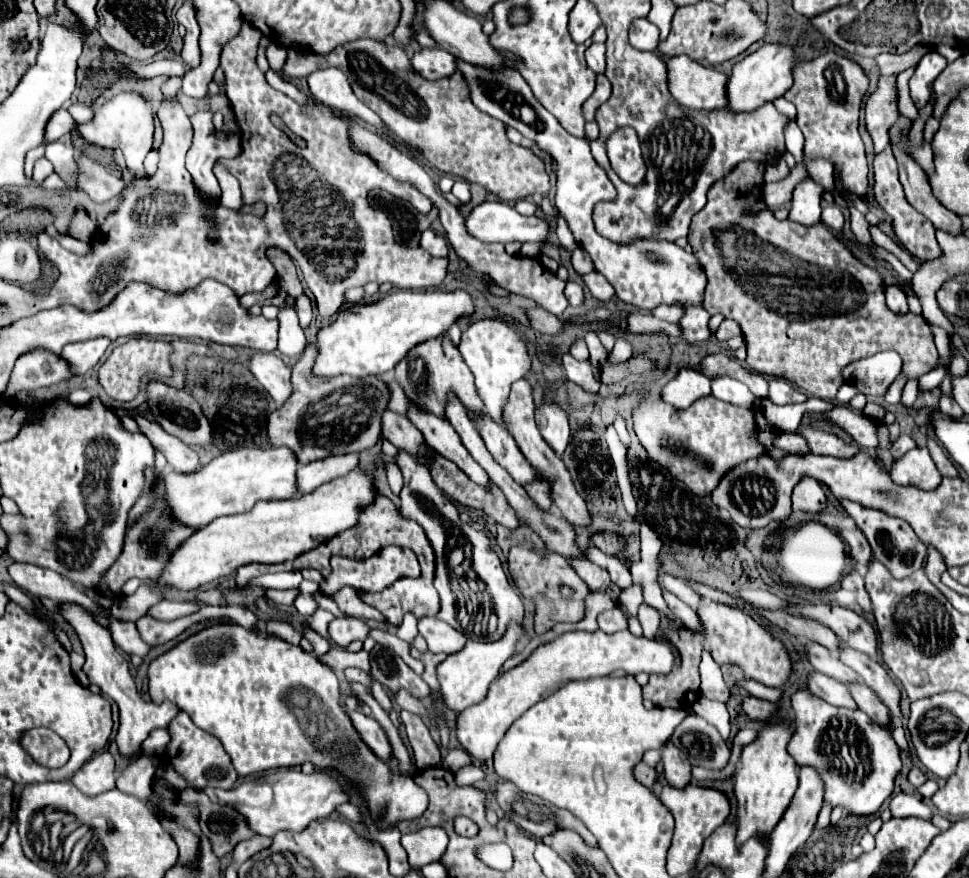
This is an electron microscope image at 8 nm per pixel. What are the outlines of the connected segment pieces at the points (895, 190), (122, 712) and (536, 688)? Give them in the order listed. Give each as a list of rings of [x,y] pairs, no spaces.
[[[885,148],[879,156],[875,156],[875,198],[877,202],[883,206],[883,210],[893,218],[893,228],[897,232],[897,238],[901,240],[901,244],[917,258],[921,260],[933,260],[937,256],[941,256],[941,248],[935,240],[935,228],[933,224],[929,224],[929,220],[925,220],[923,214],[919,214],[905,198],[901,182],[897,178],[897,162],[893,156],[891,148]]]
[[[61,604],[61,614],[65,616],[65,620],[69,620],[69,624],[77,630],[81,644],[85,648],[85,664],[83,664],[83,672],[87,674],[89,682],[101,688],[101,694],[109,696],[115,700],[115,704],[119,706],[119,732],[115,736],[119,754],[125,758],[139,758],[141,756],[141,744],[143,740],[151,734],[151,730],[155,728],[165,728],[179,712],[179,708],[171,702],[163,702],[163,704],[153,704],[153,702],[145,702],[141,698],[141,694],[135,690],[135,682],[133,676],[129,674],[129,664],[127,660],[119,654],[117,646],[111,640],[111,634],[107,628],[99,626],[91,612],[85,610],[79,604]]]
[[[595,630],[595,632],[567,632],[567,634],[563,634],[563,636],[559,636],[559,638],[551,640],[551,642],[541,644],[525,662],[521,662],[519,666],[503,672],[489,686],[487,696],[479,704],[473,704],[467,710],[463,710],[459,714],[459,720],[457,720],[457,738],[459,738],[461,746],[473,758],[489,760],[489,758],[493,758],[493,752],[495,752],[497,744],[503,740],[503,736],[511,728],[511,724],[519,716],[523,716],[523,712],[527,712],[533,704],[545,700],[547,696],[551,696],[559,688],[563,688],[567,682],[595,678],[595,676],[609,676],[609,674],[613,674],[617,670],[627,672],[631,676],[637,676],[639,672],[645,672],[645,674],[669,674],[673,664],[675,664],[675,654],[673,654],[673,646],[667,640],[633,636],[629,630],[621,630],[621,632],[613,632],[613,634],[605,634],[601,630]]]

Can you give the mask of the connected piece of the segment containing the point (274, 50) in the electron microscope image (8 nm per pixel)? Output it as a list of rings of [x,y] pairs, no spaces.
[[[271,44],[271,46],[267,48],[267,58],[269,58],[269,66],[271,66],[271,68],[281,70],[283,64],[285,64],[285,60],[287,60],[287,48],[277,46],[277,44]]]

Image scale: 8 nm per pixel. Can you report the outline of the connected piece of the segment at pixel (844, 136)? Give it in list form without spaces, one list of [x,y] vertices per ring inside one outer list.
[[[827,52],[815,60],[801,62],[795,68],[795,84],[785,92],[785,98],[797,108],[797,126],[805,136],[805,156],[825,156],[831,164],[831,158],[837,158],[835,166],[841,170],[843,186],[857,198],[865,198],[869,190],[865,150],[857,132],[861,98],[867,88],[869,80],[857,62],[835,52]]]

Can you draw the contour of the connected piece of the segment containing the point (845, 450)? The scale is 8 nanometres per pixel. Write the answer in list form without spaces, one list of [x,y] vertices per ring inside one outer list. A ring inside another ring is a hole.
[[[801,422],[799,434],[803,434],[809,440],[809,448],[813,454],[825,454],[825,456],[853,456],[853,452],[859,452],[857,446],[843,444],[835,434],[827,434],[823,428],[815,424]]]

